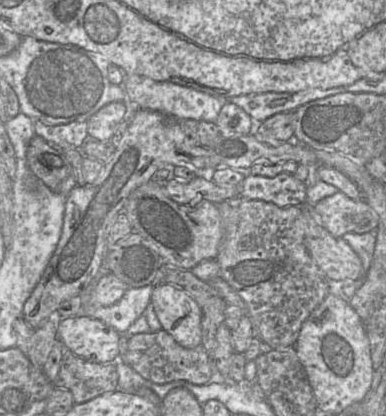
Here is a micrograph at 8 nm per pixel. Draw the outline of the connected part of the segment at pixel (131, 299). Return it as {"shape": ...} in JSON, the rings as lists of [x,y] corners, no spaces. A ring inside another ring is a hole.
{"shape":[[[106,250],[97,274],[88,287],[79,294],[82,302],[80,315],[98,319],[120,334],[124,334],[132,323],[144,314],[146,307],[151,302],[153,286],[146,285],[138,288],[129,288],[123,297],[111,306],[103,307],[91,304],[91,294],[98,281],[104,275],[110,273],[106,264],[106,256],[108,254],[109,251]]]}

